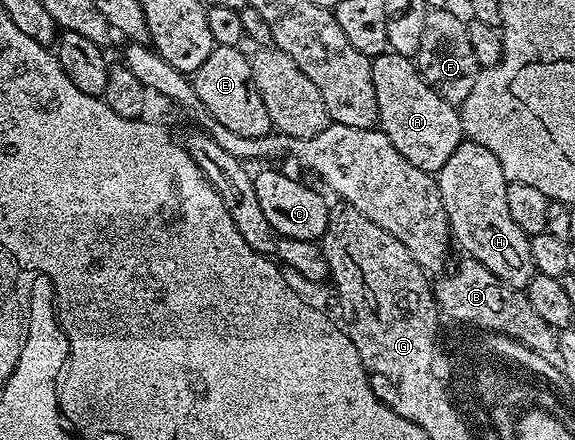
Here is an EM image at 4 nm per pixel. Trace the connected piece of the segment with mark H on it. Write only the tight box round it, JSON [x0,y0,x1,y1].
[436,141,536,289]

